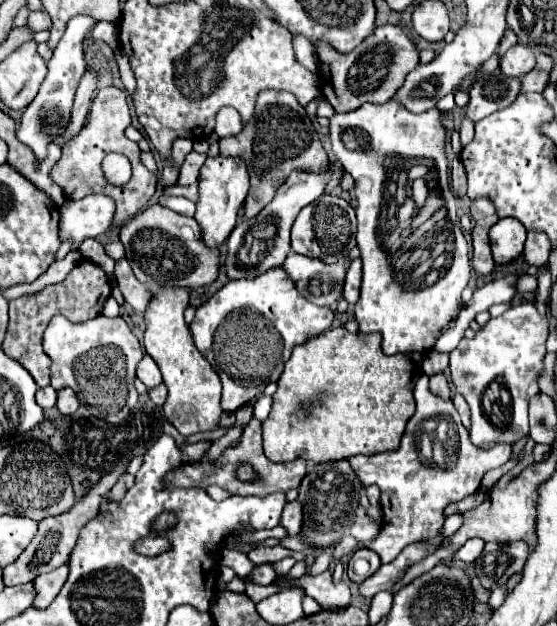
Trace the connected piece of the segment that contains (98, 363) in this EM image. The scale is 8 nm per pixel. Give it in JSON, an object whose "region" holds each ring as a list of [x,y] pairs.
{"region":[[[100,314],[84,324],[70,322],[66,316],[54,316],[44,332],[44,352],[52,360],[50,384],[54,390],[70,386],[78,394],[82,406],[110,424],[126,420],[138,400],[134,376],[144,350],[120,316],[106,318]]]}

